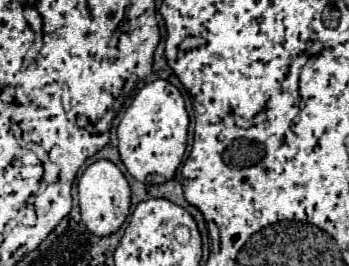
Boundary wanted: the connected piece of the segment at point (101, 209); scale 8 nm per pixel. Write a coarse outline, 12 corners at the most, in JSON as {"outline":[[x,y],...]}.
{"outline":[[107,159],[77,183],[81,221],[115,233],[129,215],[129,183]]}

